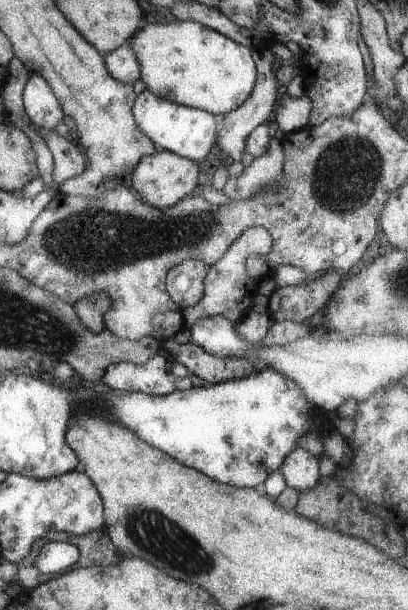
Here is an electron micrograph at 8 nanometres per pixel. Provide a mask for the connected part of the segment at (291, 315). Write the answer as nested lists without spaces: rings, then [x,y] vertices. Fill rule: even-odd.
[[[331,270],[308,283],[278,286],[269,296],[268,312],[274,321],[309,322],[315,312],[327,306],[344,279],[344,274]]]

